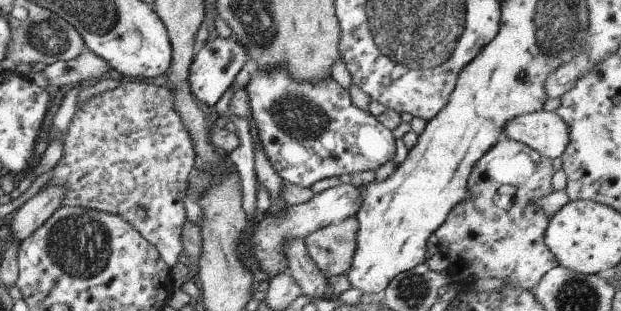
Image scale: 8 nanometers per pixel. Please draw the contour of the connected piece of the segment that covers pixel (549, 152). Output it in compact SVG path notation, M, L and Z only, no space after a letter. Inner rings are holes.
M545 109L511 119L503 137L523 142L550 160L563 155L570 142L567 122L557 113Z

